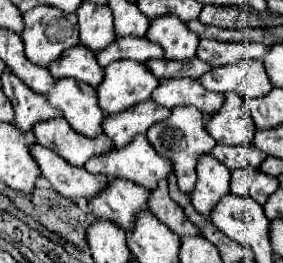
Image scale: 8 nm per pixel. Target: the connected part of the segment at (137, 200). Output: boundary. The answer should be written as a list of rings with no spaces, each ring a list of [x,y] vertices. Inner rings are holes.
[[[112,181],[108,189],[88,205],[96,217],[112,221],[124,231],[132,231],[136,217],[148,209],[148,199],[148,189],[130,185],[130,181]]]

